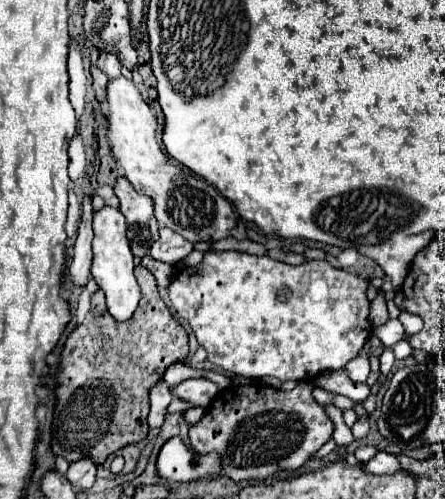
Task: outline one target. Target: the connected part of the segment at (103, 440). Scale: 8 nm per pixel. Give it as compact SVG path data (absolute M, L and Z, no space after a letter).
M138 265L134 273L142 289L142 299L132 319L124 323L112 319L104 303L104 293L96 291L90 299L90 311L86 313L86 319L70 333L70 337L64 343L60 355L60 367L54 375L58 385L54 389L56 407L54 407L50 445L54 455L64 457L66 461L80 461L82 457L88 457L96 465L100 465L108 459L108 455L116 453L124 445L142 441L148 433L146 417L150 409L150 401L148 401L150 387L154 387L162 379L164 371L170 365L182 363L188 355L188 335L180 327L180 323L172 319L168 307L160 299L156 289L156 277L142 265Z

